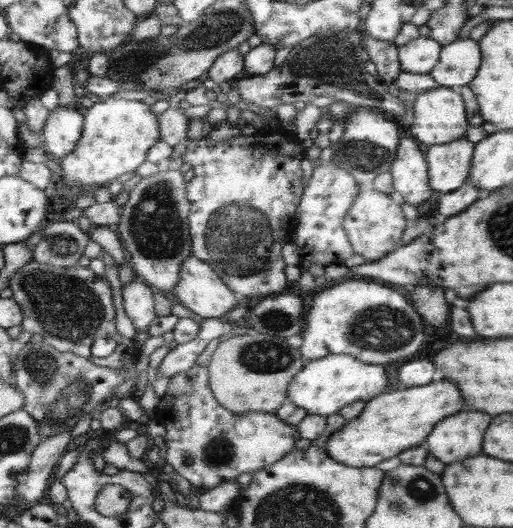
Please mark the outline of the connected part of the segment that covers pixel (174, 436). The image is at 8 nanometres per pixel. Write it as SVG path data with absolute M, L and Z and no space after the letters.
M193 365L170 378L154 418L166 428L164 462L187 479L193 488L202 491L233 481L239 474L253 474L280 461L295 450L295 442L302 438L298 425L283 422L276 414L237 414L224 408L211 389L208 367L200 365Z

